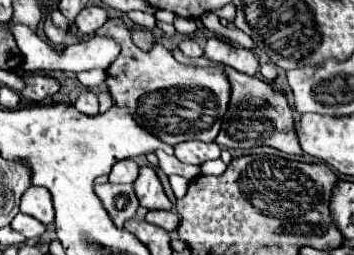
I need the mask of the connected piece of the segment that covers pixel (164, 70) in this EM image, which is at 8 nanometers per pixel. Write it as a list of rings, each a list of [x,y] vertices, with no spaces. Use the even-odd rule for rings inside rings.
[[[110,18],[96,34],[116,40],[116,44],[122,48],[114,64],[106,68],[106,86],[116,106],[130,110],[134,120],[142,124],[146,132],[152,132],[158,136],[158,140],[170,146],[186,140],[212,142],[216,138],[230,100],[230,84],[222,68],[184,66],[176,62],[172,52],[162,44],[154,44],[150,50],[142,50],[132,42],[132,32],[120,18]],[[172,88],[200,88],[200,92],[176,92]],[[158,90],[164,90],[164,98],[140,98]]]

